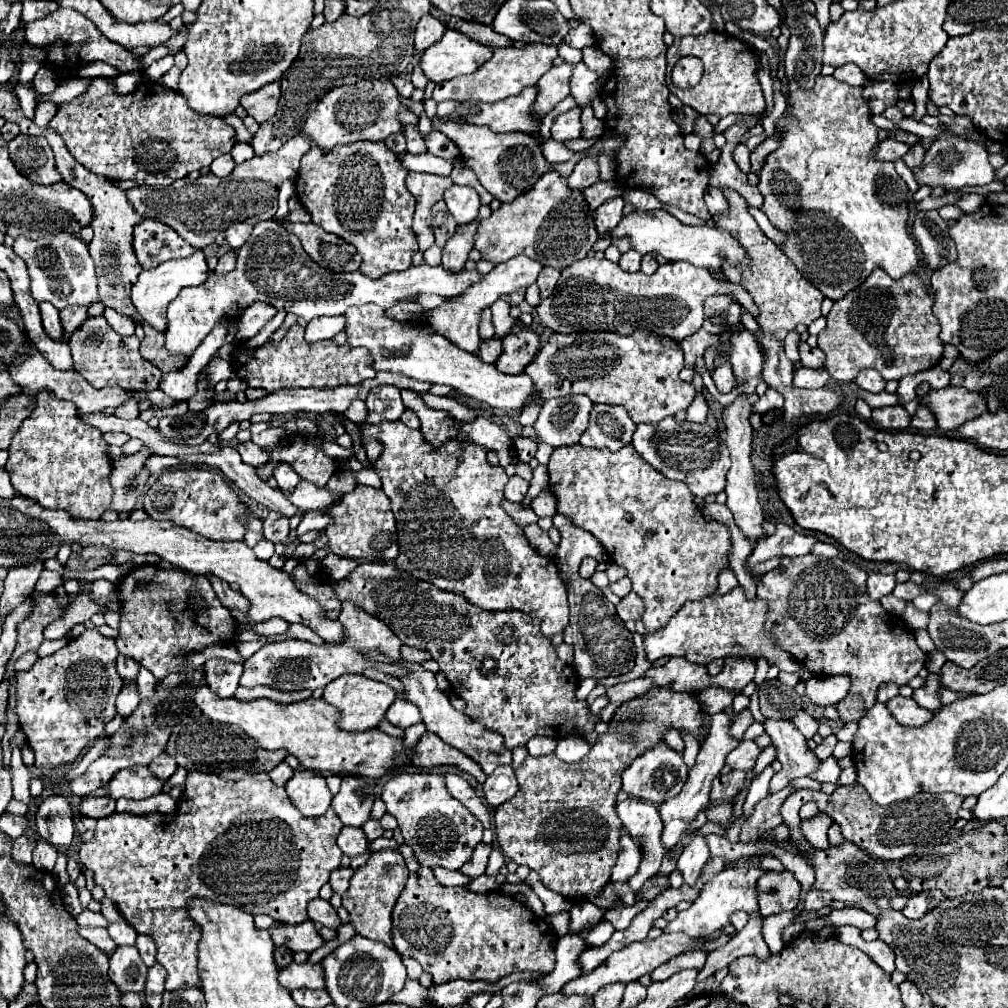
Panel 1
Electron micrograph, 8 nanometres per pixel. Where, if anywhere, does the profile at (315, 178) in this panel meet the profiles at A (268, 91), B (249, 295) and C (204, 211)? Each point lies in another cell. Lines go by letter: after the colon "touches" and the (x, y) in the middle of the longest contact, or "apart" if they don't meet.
A: apart
B: touches (384, 274)
C: touches (300, 160)

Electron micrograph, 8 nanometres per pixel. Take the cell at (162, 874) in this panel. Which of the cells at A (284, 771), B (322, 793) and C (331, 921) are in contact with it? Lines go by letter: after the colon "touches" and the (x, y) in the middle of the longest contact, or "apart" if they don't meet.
A: touches (273, 781)
B: touches (299, 809)
C: touches (308, 904)

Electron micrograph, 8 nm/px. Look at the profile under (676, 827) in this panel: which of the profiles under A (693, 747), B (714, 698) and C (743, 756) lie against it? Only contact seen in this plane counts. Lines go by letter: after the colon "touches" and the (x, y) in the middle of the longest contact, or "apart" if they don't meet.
A: touches (696, 755)
B: touches (719, 711)
C: touches (730, 751)

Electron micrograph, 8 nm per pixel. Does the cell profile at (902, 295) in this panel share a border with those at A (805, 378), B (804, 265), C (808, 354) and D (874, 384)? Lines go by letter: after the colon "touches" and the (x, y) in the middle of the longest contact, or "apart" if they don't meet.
A: touches (828, 373)
B: touches (869, 275)
C: touches (824, 355)
D: touches (872, 369)

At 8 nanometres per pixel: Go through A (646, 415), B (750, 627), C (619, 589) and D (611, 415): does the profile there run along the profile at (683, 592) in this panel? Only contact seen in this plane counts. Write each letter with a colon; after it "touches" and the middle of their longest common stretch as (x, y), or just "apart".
A: apart
B: touches (680, 609)
C: touches (630, 581)
D: touches (603, 448)

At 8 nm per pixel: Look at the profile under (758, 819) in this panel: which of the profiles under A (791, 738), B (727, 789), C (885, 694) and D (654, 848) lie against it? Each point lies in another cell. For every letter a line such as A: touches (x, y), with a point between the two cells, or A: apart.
A: touches (780, 790)
B: apart
C: apart
D: apart

